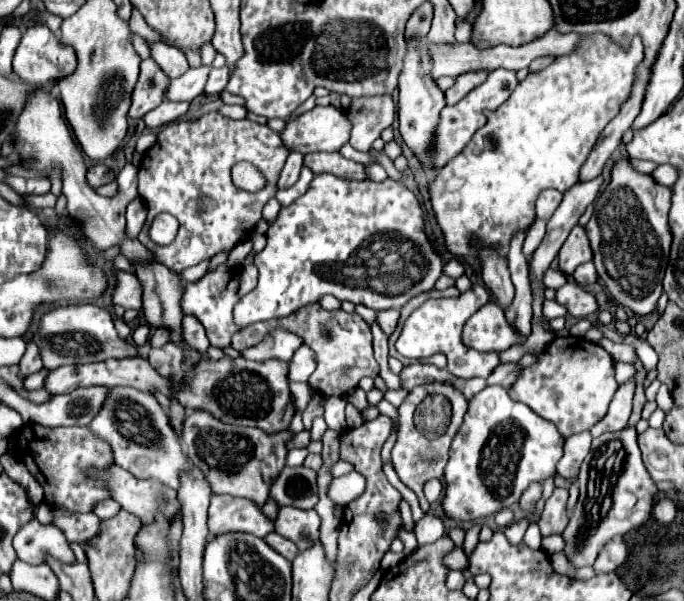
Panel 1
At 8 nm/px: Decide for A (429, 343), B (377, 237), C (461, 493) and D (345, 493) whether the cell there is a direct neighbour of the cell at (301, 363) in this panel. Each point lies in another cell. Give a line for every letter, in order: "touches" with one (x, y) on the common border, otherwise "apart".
A: apart
B: apart
C: apart
D: apart

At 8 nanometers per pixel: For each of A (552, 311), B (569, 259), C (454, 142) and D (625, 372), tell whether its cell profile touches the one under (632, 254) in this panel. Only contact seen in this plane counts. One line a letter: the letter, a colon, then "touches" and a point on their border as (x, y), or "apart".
A: apart
B: touches (589, 243)
C: apart
D: apart

